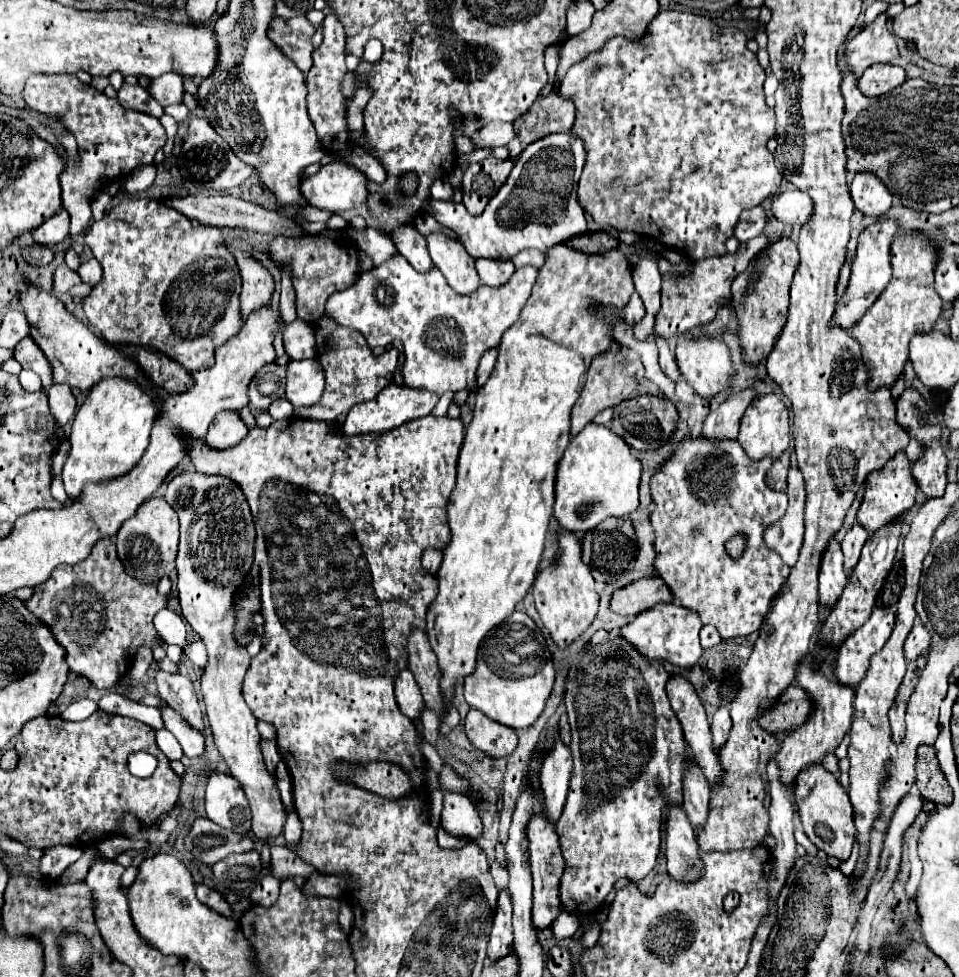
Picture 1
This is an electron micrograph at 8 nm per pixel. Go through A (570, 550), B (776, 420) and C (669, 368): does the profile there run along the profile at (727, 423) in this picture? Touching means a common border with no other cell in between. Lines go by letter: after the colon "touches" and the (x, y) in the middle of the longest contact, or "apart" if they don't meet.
A: apart
B: touches (742, 416)
C: apart

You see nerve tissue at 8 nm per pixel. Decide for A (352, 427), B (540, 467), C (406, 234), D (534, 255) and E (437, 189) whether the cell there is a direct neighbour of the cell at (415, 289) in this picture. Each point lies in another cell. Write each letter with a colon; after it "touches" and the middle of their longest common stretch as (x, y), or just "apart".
A: touches (422, 387)
B: touches (521, 310)
C: touches (412, 266)
D: touches (528, 265)
E: apart

